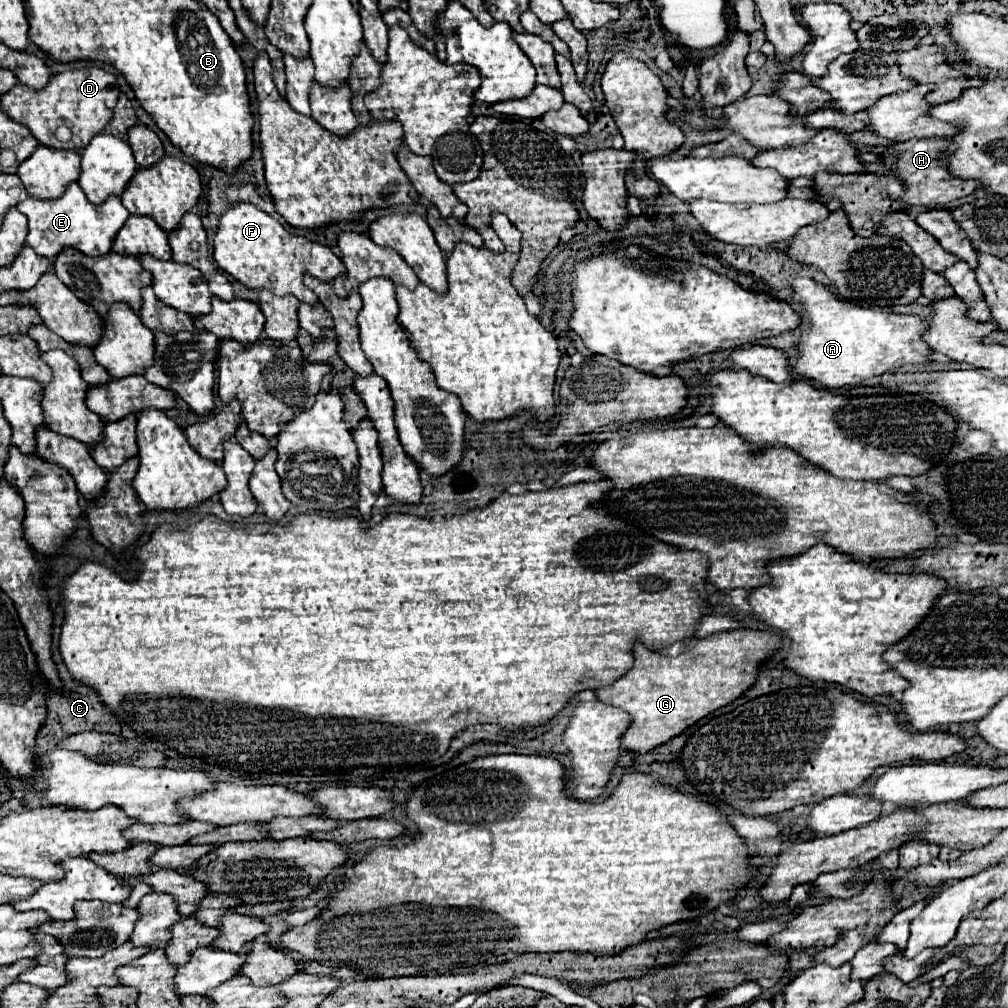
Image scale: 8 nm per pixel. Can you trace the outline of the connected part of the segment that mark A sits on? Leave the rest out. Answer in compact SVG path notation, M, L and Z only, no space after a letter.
M796 278L792 286L794 294L802 302L806 320L812 322L812 328L802 336L798 360L794 364L794 374L800 378L814 380L820 386L834 390L858 386L872 376L882 376L904 364L932 362L932 348L922 338L928 322L920 316L856 306L848 300L840 300L824 284L818 284L810 278Z

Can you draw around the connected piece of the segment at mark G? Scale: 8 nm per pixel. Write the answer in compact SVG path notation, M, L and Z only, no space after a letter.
M732 630L712 634L698 640L692 648L676 658L662 652L650 652L640 642L634 646L636 662L624 678L612 686L596 690L598 700L616 706L632 714L630 732L622 736L622 746L646 754L674 736L680 736L686 728L706 718L714 710L732 704L740 698L758 678L760 666L782 648L782 636L762 630Z

